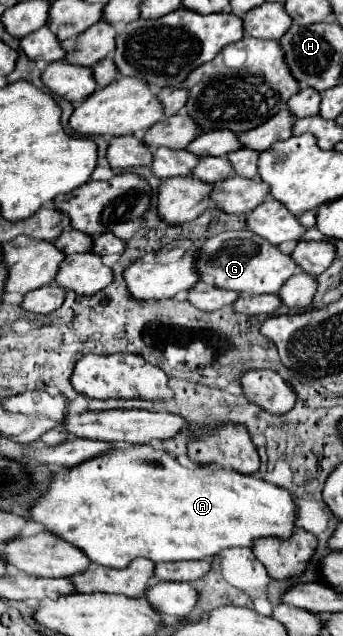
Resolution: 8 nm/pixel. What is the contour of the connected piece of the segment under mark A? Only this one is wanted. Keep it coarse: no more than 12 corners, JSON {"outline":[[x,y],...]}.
{"outline":[[151,446],[51,476],[31,520],[95,564],[289,540],[289,490]]}

